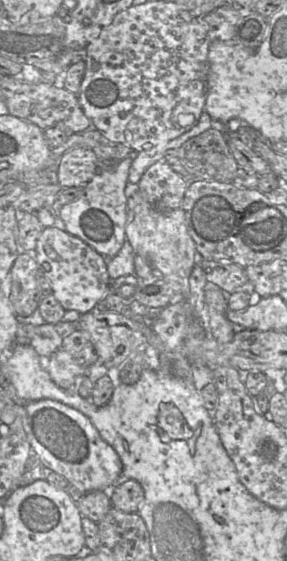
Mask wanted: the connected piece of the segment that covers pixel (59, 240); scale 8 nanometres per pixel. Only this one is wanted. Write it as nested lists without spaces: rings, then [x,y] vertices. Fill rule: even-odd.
[[[55,226],[44,228],[37,240],[34,252],[27,253],[34,255],[42,274],[52,287],[55,298],[66,311],[76,311],[80,315],[89,313],[108,294],[110,278],[103,256],[79,237],[68,233],[66,230],[61,230]]]

